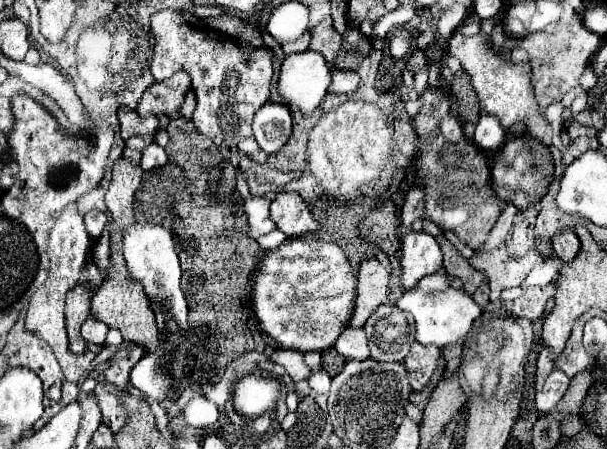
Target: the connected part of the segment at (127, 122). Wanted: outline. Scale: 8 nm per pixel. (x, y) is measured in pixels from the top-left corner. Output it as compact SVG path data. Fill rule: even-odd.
M129 107L119 109L119 123L121 123L121 137L127 141L133 135L153 135L157 131L157 117L147 115L141 117Z

